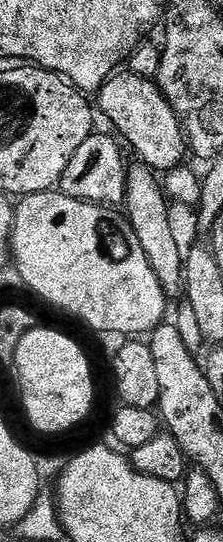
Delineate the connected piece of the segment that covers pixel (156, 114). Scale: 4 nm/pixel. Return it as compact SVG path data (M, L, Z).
M118 71L102 84L96 97L100 113L102 108L103 115L114 124L113 132L125 142L128 149L130 144L129 152L134 152L141 164L153 171L169 171L183 164L182 156L188 153L186 135L172 103L168 103L157 80L129 71Z

